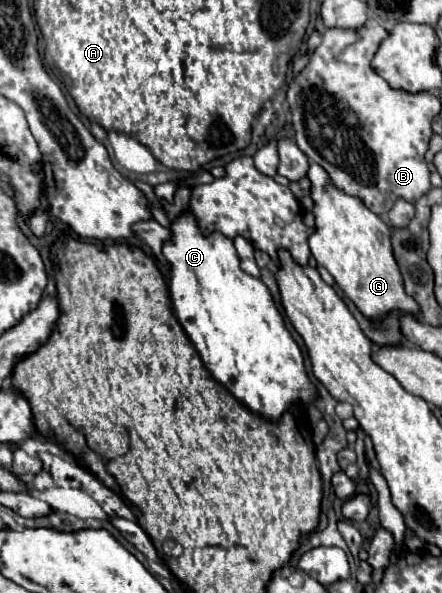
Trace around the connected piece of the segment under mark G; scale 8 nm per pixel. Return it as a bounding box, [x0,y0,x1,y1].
[306,163,420,319]

